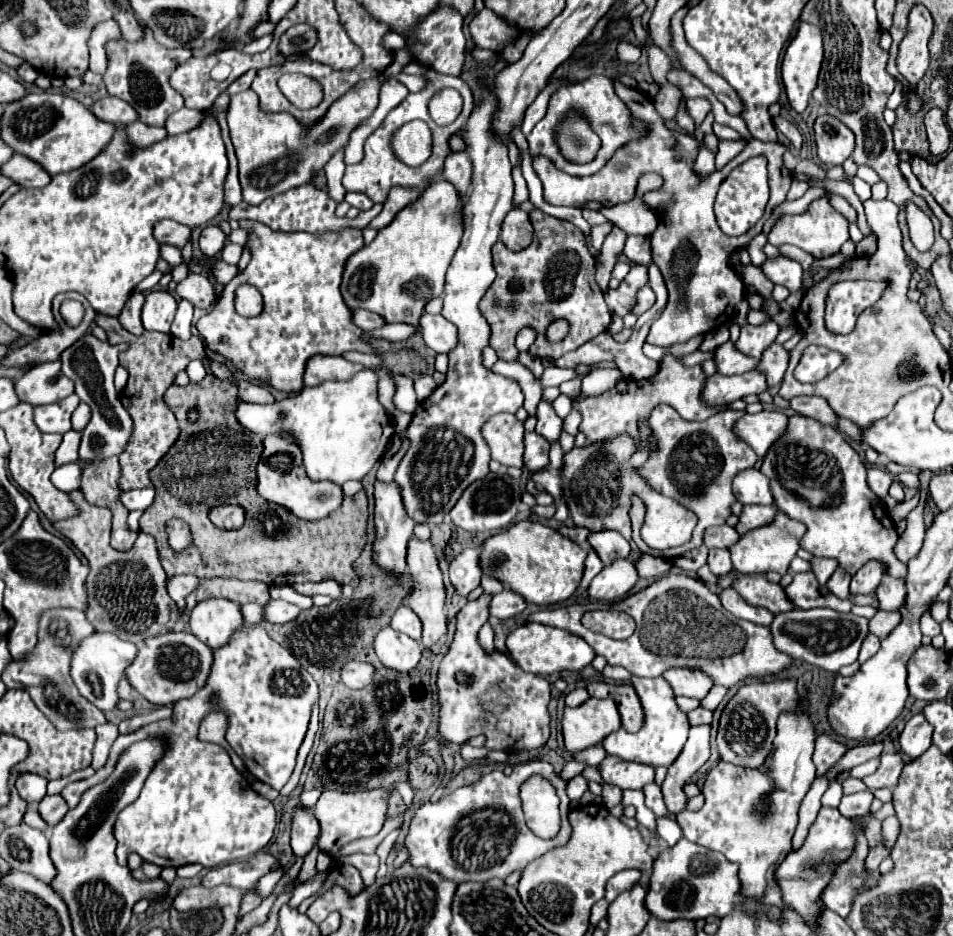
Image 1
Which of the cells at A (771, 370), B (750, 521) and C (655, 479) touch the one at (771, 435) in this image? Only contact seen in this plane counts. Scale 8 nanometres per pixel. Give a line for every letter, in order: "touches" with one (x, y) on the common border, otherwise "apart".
A: apart
B: apart
C: touches (741, 439)

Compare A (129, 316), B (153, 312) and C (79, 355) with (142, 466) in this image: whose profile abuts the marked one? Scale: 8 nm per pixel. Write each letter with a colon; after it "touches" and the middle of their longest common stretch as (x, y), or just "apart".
A: touches (127, 329)
B: touches (157, 331)
C: touches (132, 427)

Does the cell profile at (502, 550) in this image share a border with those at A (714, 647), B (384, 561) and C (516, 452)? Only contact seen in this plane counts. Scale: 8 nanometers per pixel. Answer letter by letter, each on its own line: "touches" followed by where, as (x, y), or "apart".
A: touches (560, 604)
B: apart
C: apart

